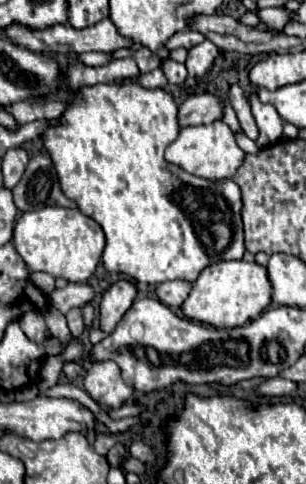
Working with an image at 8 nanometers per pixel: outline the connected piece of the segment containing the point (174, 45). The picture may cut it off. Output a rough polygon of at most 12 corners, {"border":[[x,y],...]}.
{"border":[[179,32],[165,42],[165,48],[177,50],[201,44],[205,34],[197,32]]}

